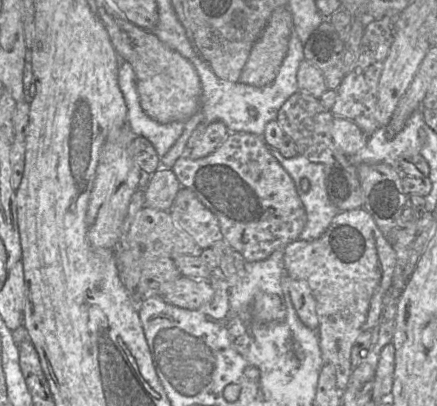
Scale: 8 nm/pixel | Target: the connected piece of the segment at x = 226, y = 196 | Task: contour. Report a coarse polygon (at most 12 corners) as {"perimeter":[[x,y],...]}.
{"perimeter":[[229,133],[171,170],[246,262],[299,239],[292,178],[262,137]]}

